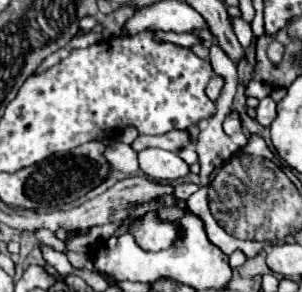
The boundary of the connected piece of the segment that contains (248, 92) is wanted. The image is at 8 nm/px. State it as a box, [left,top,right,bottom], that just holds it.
[245,81,271,99]

